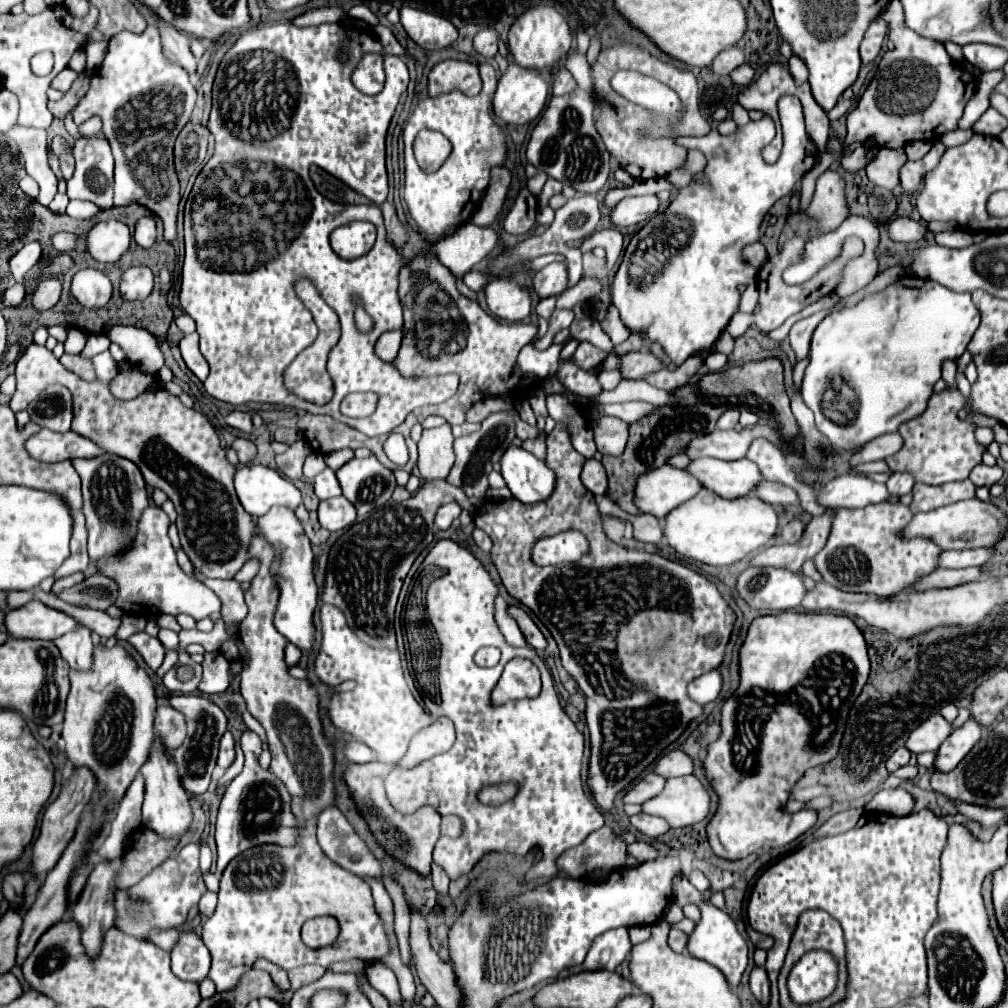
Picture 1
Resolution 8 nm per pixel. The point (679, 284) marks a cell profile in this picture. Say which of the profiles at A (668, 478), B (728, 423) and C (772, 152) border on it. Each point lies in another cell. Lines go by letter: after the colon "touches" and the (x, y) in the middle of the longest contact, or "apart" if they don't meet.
A: apart
B: apart
C: touches (764, 147)

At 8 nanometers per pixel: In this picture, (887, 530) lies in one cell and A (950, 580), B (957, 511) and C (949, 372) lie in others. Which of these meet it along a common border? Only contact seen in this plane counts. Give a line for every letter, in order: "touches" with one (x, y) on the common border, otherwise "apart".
A: touches (921, 577)
B: touches (919, 536)
C: apart

